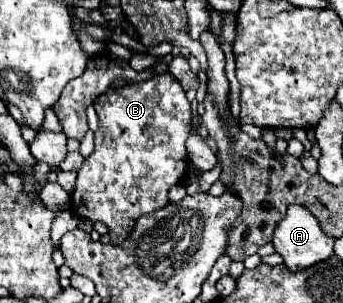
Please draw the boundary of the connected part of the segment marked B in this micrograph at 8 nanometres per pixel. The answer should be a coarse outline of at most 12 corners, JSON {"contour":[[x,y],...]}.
{"contour":[[169,73],[93,103],[73,211],[123,243],[189,173]]}

